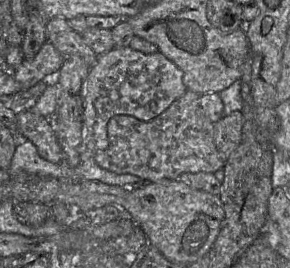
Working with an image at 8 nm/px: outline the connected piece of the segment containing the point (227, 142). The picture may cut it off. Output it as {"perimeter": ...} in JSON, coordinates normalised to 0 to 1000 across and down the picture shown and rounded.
{"perimeter":[[[807,414],[741,459],[738,534],[776,590],[824,545],[834,519],[838,459],[834,414]]]}

